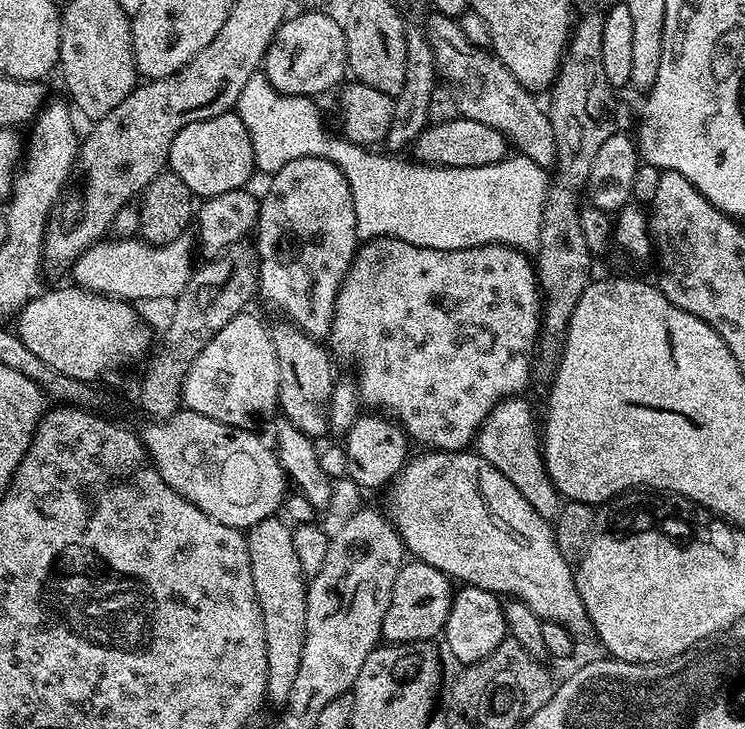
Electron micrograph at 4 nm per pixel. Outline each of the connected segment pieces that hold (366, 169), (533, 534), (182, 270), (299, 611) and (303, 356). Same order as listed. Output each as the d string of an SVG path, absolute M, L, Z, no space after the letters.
M257 74L250 78L250 82L246 82L246 87L243 88L242 94L238 94L238 102L236 103L234 111L240 115L242 118L244 125L246 126L248 133L250 134L250 140L252 145L254 146L254 162L256 163L257 169L262 173L263 171L265 174L271 174L273 172L277 172L278 170L282 170L282 166L286 166L286 162L294 162L294 158L306 158L307 156L321 156L322 158L326 158L330 162L334 162L334 166L338 166L342 170L342 174L346 174L346 180L348 185L350 186L350 190L352 191L352 197L354 198L354 222L356 223L356 234L357 237L361 241L367 242L369 240L379 238L382 236L391 236L398 240L405 240L406 242L410 242L414 246L418 246L419 248L433 248L434 250L462 250L463 248L477 248L478 246L482 246L483 244L508 244L512 248L519 248L521 250L532 250L537 247L539 242L539 232L542 230L542 222L543 222L543 208L545 202L547 202L547 194L548 189L550 187L550 176L549 173L546 171L546 168L542 165L536 164L530 158L521 155L521 154L512 154L509 155L507 158L503 160L499 160L496 164L491 164L490 166L474 166L473 168L439 168L437 164L421 164L419 162L413 162L411 159L408 160L400 160L404 158L397 158L395 155L392 154L383 154L384 156L379 156L376 152L367 152L370 151L365 145L352 143L351 141L341 138L339 135L331 136L330 133L324 129L324 120L320 117L320 112L316 109L317 101L315 99L309 98L307 96L291 96L290 94L286 94L285 92L279 92L270 83L267 76L263 74Z
M432 450L424 455L428 456L409 459L403 472L387 489L388 500L392 503L390 519L398 535L404 539L405 549L415 559L442 570L453 581L461 580L461 585L521 600L538 614L540 620L558 622L573 637L589 635L592 623L578 594L573 565L562 558L553 525L544 520L522 494L518 494L518 486L487 464L475 450Z
M186 231L169 244L149 244L143 238L105 238L81 254L76 263L71 265L70 273L77 285L90 292L100 292L103 296L114 296L117 300L139 302L150 299L171 300L179 295L194 271L194 236Z
M271 516L247 529L250 570L254 574L254 590L262 610L262 626L266 630L266 666L268 667L267 703L284 706L294 690L298 666L302 666L302 646L306 642L306 598L308 586L294 550L292 528L283 519Z
M279 323L272 324L270 328L274 353L277 355L278 360L280 379L279 411L281 413L284 411L285 416L283 417L289 423L298 426L298 430L302 430L308 436L321 438L320 436L329 435L328 408L332 398L332 391L338 383L338 376L332 373L333 357L330 355L329 349L319 339L308 336L301 328L297 328L295 324Z

